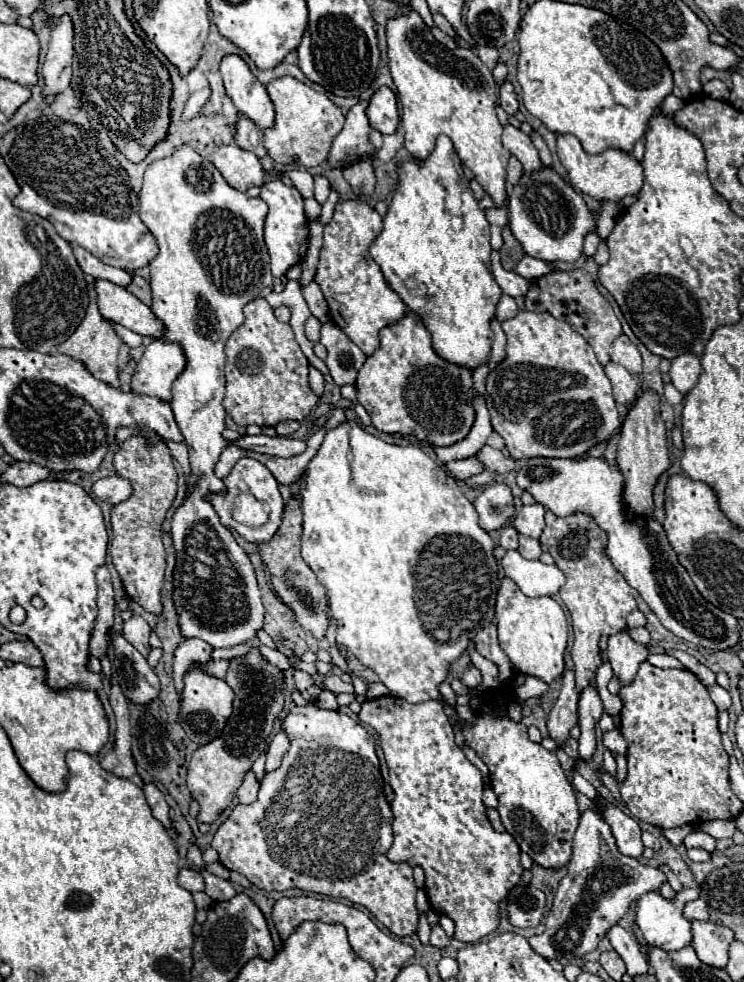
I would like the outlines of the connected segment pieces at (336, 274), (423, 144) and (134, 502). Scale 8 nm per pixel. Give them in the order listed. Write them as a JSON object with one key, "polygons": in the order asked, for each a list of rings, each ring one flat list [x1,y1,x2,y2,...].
{"polygons":[[[340,201,332,221,324,227,324,247,314,277,326,297,328,311,332,315,330,321,336,323,366,355,372,355,378,349,378,331,406,315,406,305,390,289,380,267,368,255,370,243,380,233,382,217,376,213,376,209,362,201]],[[408,11,402,17,390,19,386,25,388,35,388,57,390,57,390,73,394,79,394,85,398,87,398,97,402,103,402,125,406,129,404,147,414,159,424,161,436,145,438,135,448,135,452,139,452,145,460,157,460,161,472,169,476,175,476,181,482,185,482,189,492,197,496,207,502,207,506,201,506,165,510,159,510,151,504,149,500,137,502,137,502,125,496,117,496,83,492,79,492,71,470,51,456,47,450,51,448,47,442,47,432,35,430,27,422,21,422,17,416,11]],[[132,435,120,443,114,453,114,473,132,485,130,499,114,505,110,513,112,543,110,557,126,589,126,595,144,611,158,615,162,581,166,569,166,551,160,537,162,521,176,497,176,469,172,465,170,449,164,441,148,441,142,435]]]}

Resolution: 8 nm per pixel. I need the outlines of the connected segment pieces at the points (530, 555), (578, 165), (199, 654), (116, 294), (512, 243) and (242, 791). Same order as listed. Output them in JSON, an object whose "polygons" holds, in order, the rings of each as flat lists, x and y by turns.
{"polygons":[[[520,535,520,547,518,547,518,553,520,553,522,557,526,557,526,559,538,559,538,557,542,555,542,549,540,549,538,539]],[[558,135,558,149,556,149,562,167,568,173,568,181,582,191,584,195,590,195,596,201,622,201,626,195,636,195,642,189,644,173,642,165,630,155,616,149,608,149,600,155,588,155,580,141,574,135]],[[184,639,174,653,174,683,178,693,182,693,182,675,192,661,208,661,212,647,202,639]],[[96,281,96,293,98,293,98,307,100,313,122,325,132,329,134,333,142,337,160,339,164,335,164,323,152,313,148,305,144,305,138,297,134,297,124,287,118,287,110,281]],[[504,227,502,237,504,237,504,245,500,249,502,267,508,269,508,271,512,271,518,265,518,261,524,257,524,249,522,249,522,245,518,243,518,239,512,235,512,231,508,227]],[[248,771,248,773,246,773,246,777,244,777,244,781,242,781,242,785,240,785,240,789,238,789,238,793,236,793,236,795,238,795,238,801,240,801,240,803,244,803,244,805,254,803,254,801,256,801,258,787,260,787,260,783,256,781,254,773,252,773,252,771]]]}

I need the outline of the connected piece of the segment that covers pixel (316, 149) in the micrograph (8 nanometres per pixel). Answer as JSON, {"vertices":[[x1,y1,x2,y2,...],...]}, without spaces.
{"vertices":[[294,77,274,79,266,89,276,107,276,123,272,129,264,131,264,145,268,149,268,155,278,165,296,165,310,169,324,163,330,151,330,143,344,123,340,107,336,107,326,95,314,91]]}

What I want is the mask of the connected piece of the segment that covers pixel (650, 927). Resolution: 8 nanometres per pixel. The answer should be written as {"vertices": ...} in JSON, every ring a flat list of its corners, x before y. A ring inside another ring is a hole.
{"vertices":[[682,889,680,893,676,893,676,899,664,899,660,897,656,891,646,893,638,899,638,907,636,907,636,923,648,943,648,947,660,947,664,951,678,951,682,947,686,947,692,941,692,933,690,933,690,923,682,917,682,907,696,899,700,895,698,889]]}

